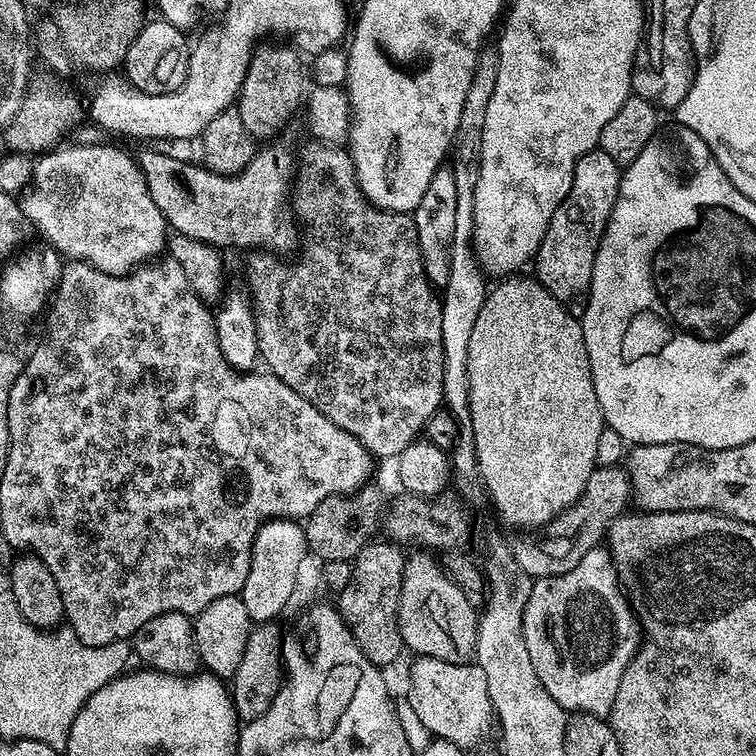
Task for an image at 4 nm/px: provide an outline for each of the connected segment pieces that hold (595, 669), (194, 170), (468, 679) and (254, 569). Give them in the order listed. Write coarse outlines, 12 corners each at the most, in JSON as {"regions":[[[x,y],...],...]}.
{"regions":[[[607,547],[533,579],[530,662],[565,713],[611,717],[642,643]],[[261,147],[232,176],[138,156],[169,228],[217,250],[295,253],[294,156]],[[416,656],[406,698],[437,740],[476,748],[494,728],[475,662]],[[266,520],[238,594],[256,624],[275,621],[296,592],[304,524]]]}

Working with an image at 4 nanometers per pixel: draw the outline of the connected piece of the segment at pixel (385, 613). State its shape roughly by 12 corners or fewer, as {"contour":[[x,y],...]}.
{"contour":[[369,542],[338,611],[377,666],[402,653],[405,553]]}

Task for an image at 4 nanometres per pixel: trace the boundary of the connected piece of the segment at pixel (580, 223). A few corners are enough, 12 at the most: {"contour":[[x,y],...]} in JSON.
{"contour":[[593,150],[554,210],[535,279],[583,313],[621,165]]}

